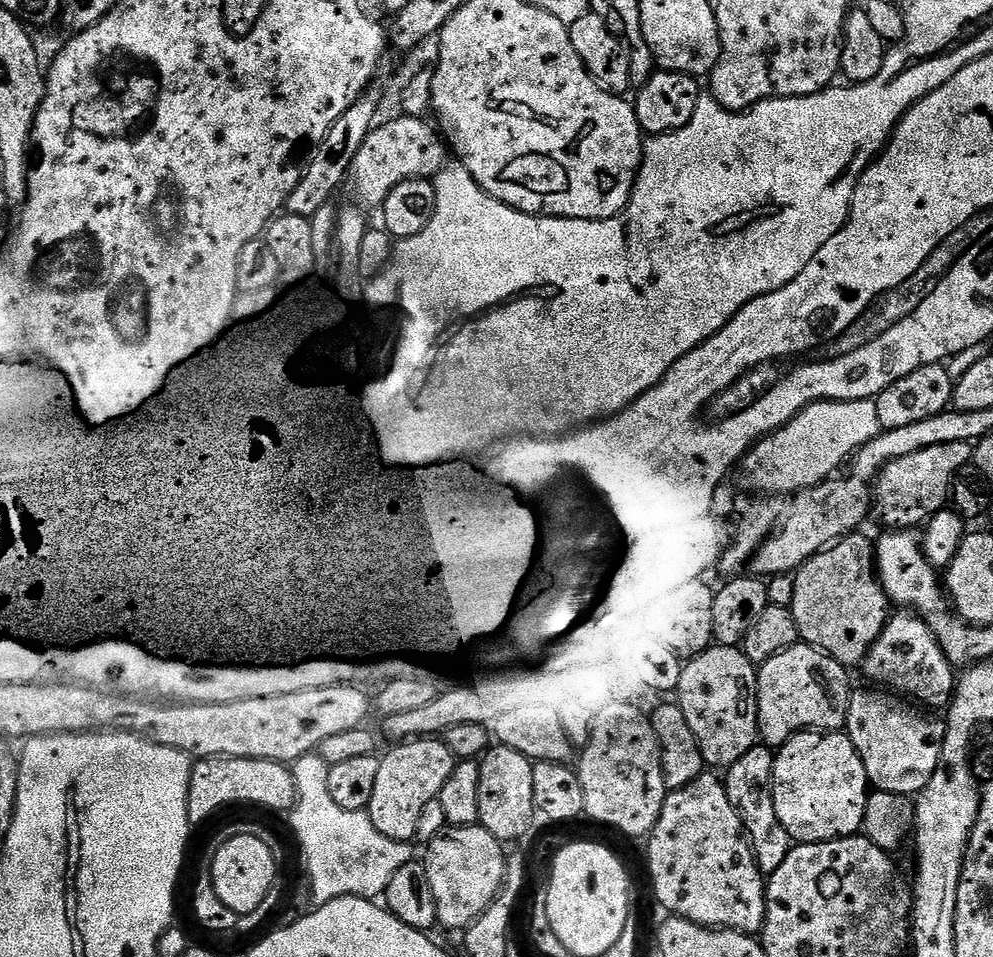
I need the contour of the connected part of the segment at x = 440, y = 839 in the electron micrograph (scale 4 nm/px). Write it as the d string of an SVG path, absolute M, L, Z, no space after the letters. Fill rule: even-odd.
M473 826L470 828L452 828L436 837L427 845L428 857L422 860L426 874L430 878L430 890L434 890L436 903L436 918L441 925L448 928L467 928L482 915L490 905L496 901L496 895L504 886L504 873L506 871L506 855L502 849L501 841L494 838L486 829Z

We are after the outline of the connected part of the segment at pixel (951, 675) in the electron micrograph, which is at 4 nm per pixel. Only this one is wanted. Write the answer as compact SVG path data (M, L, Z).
M911 610L897 613L889 619L878 642L874 642L863 662L862 671L873 680L873 685L881 689L891 690L913 701L921 700L932 708L943 709L952 703L958 679L957 669L946 658L938 638L932 633L932 627L925 620Z

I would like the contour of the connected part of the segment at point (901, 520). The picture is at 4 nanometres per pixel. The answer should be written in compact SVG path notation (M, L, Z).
M950 442L942 446L926 446L926 450L918 450L915 454L906 454L890 461L874 481L874 516L877 516L888 530L916 530L927 524L933 514L949 503L954 478L964 468L969 467L971 460L968 459L972 456L972 450L972 444Z

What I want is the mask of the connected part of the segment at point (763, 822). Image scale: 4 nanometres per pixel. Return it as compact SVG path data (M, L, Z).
M758 742L738 762L734 762L726 770L723 777L724 789L738 814L744 823L744 831L752 845L752 853L756 855L756 864L761 872L770 874L786 862L786 854L794 847L794 841L782 826L778 819L778 813L774 810L774 794L772 793L772 771L776 761L776 752L767 744Z

